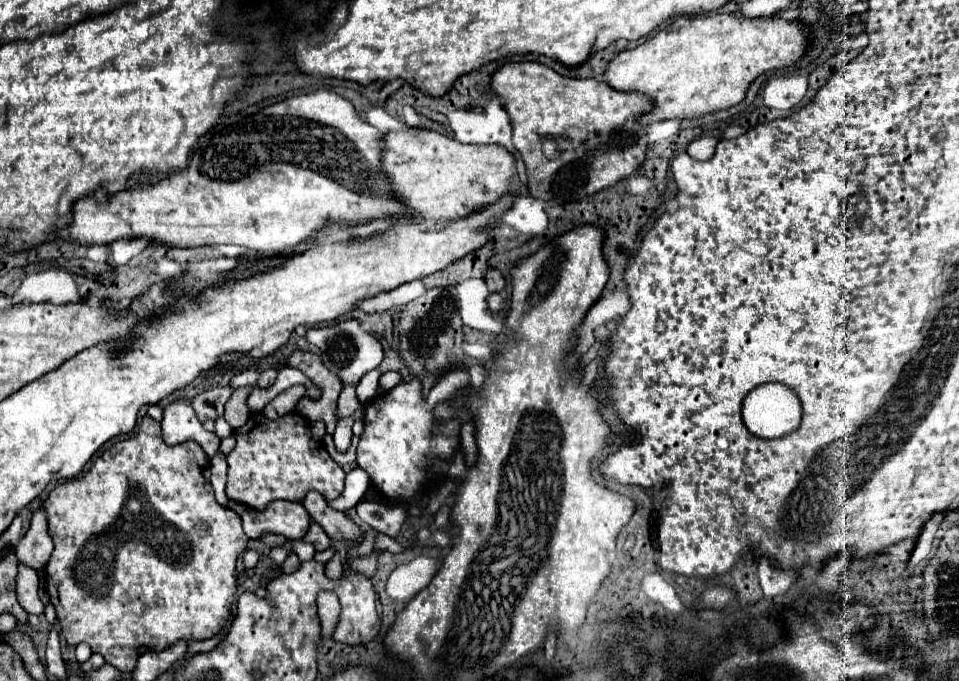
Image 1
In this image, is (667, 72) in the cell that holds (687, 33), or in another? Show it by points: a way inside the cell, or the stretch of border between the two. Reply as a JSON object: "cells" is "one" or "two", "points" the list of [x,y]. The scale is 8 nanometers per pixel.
{"cells":"one","points":[[684,55]]}

